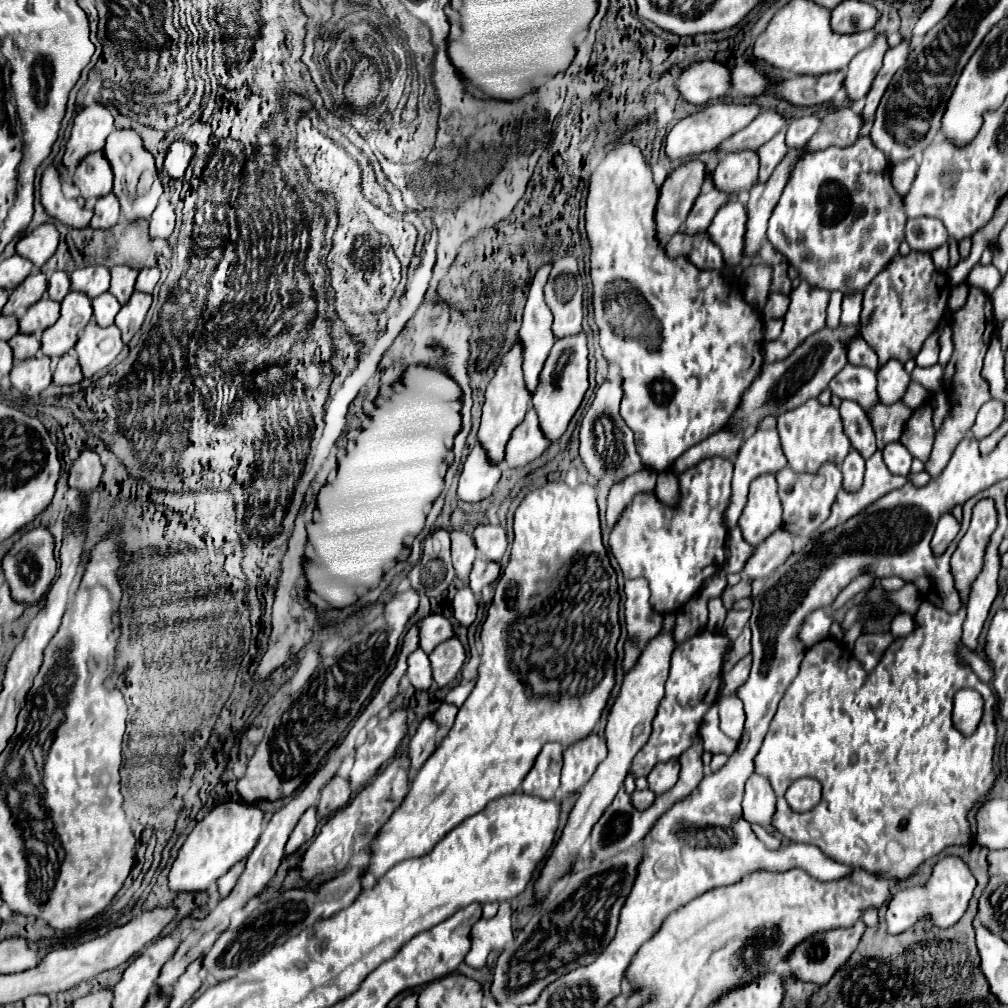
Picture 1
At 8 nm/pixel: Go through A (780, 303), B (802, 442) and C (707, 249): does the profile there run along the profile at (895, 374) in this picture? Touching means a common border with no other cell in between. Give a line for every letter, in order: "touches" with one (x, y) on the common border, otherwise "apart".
A: apart
B: apart
C: apart

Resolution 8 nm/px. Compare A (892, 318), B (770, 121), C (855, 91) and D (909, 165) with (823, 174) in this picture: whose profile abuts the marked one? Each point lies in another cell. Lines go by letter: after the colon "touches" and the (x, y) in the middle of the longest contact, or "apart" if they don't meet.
A: touches (879, 273)
B: apart
C: apart
D: touches (894, 183)

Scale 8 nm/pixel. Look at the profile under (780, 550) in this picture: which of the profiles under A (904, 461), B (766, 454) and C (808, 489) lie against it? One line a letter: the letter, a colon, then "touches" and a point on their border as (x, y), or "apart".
A: apart
B: apart
C: touches (787, 531)

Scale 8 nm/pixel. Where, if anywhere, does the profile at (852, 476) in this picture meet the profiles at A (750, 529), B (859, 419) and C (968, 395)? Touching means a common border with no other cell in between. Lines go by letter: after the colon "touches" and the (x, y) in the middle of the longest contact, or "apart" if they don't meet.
A: apart
B: touches (859, 453)
C: apart

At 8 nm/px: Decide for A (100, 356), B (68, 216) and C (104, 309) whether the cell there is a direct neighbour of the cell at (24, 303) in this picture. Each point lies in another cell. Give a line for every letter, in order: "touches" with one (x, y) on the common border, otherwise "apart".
A: apart
B: apart
C: apart

